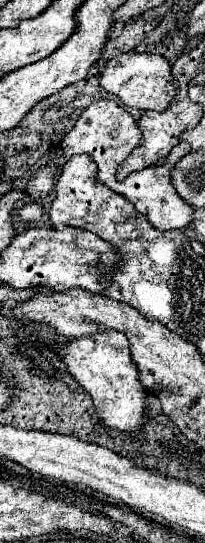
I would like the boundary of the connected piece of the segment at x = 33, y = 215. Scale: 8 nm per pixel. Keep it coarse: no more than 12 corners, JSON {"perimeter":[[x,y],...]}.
{"perimeter":[[35,201],[25,203],[19,217],[25,221],[39,221],[43,213]]}

